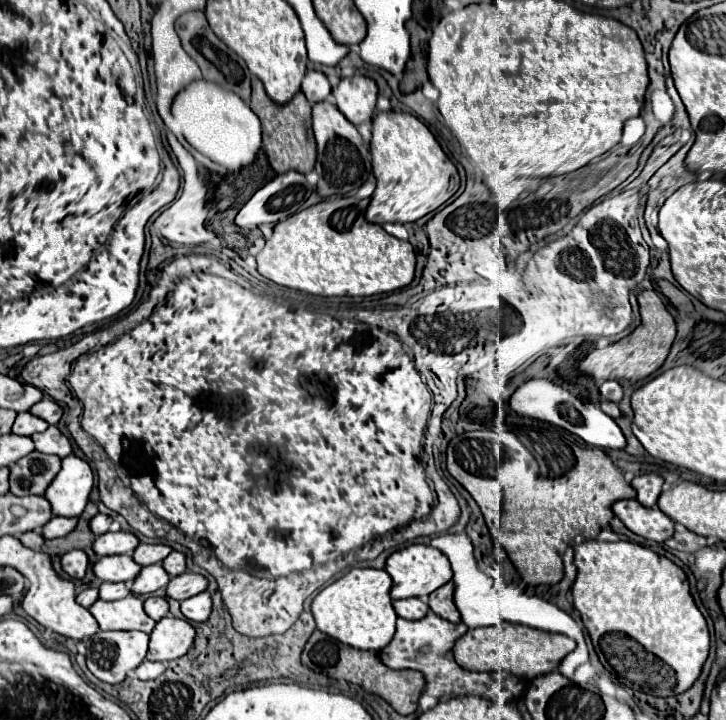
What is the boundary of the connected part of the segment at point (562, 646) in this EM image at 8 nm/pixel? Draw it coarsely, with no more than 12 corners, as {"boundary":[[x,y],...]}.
{"boundary":[[501,622],[455,642],[459,666],[533,680],[575,650],[561,634]]}

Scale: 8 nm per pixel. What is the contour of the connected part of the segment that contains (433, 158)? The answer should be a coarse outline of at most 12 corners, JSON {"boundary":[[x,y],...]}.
{"boundary":[[377,112],[367,220],[415,222],[459,172],[409,112]]}

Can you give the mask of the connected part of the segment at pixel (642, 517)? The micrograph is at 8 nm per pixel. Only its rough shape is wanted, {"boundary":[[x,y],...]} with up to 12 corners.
{"boundary":[[637,500],[613,504],[615,516],[637,536],[665,542],[673,520]]}

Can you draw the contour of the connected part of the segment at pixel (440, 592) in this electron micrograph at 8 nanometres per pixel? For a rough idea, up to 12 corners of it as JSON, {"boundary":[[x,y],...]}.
{"boundary":[[453,582],[429,596],[429,608],[449,622],[461,622],[453,604]]}

